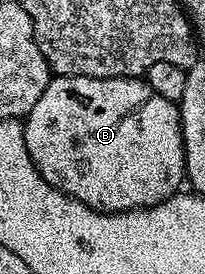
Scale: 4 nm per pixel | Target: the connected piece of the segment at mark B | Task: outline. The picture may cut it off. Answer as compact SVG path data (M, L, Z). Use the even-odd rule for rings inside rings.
M53 75L23 122L38 173L94 211L154 207L178 194L186 182L178 104L155 95L144 78Z

